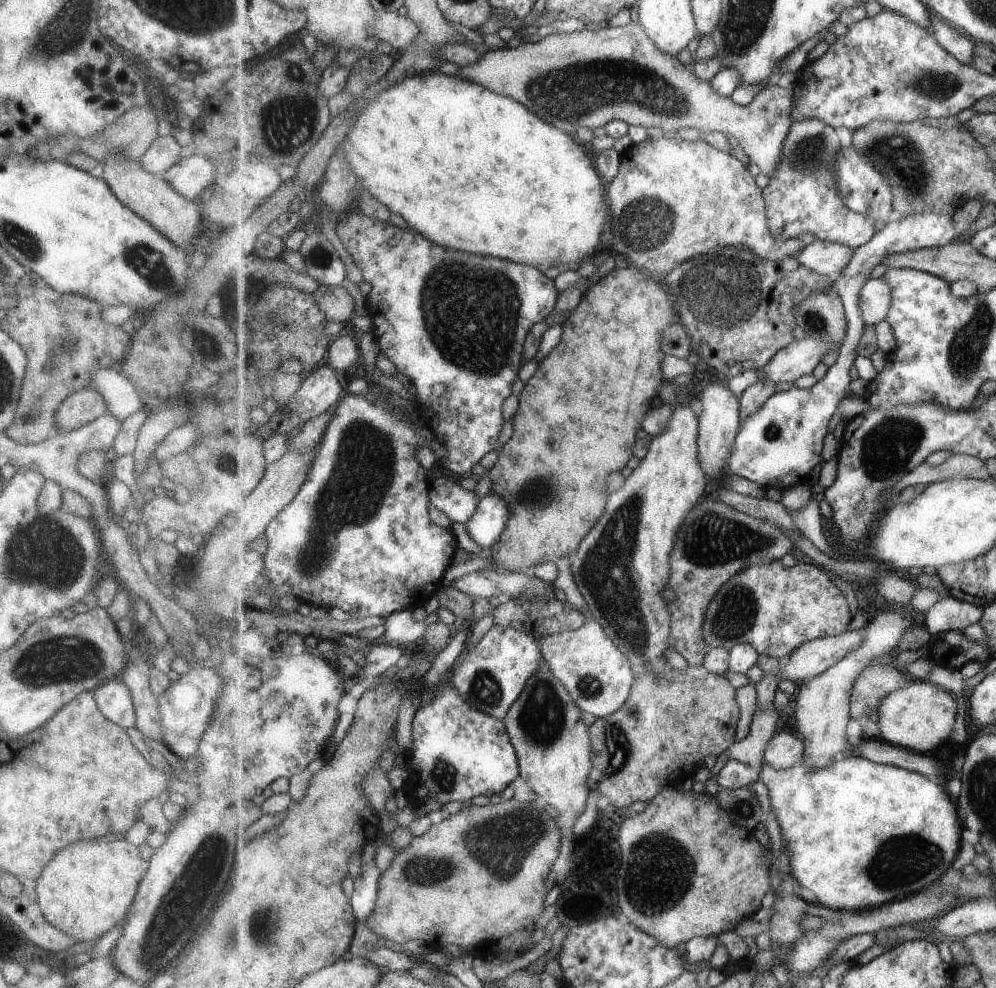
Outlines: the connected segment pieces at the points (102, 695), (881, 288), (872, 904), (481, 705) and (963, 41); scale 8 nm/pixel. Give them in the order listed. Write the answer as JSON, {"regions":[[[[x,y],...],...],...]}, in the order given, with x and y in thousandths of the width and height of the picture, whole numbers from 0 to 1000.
{"regions":[[[[119,686],[103,690],[92,699],[99,721],[113,733],[127,738],[135,735],[135,717],[128,695]]],[[[885,280],[872,282],[864,293],[864,314],[871,329],[891,324],[897,304],[897,293]]],[[[850,764],[842,767],[840,771],[836,771],[836,773],[827,778],[816,778],[806,772],[791,778],[779,778],[772,772],[767,771],[767,776],[763,779],[763,789],[772,800],[774,816],[776,816],[776,820],[779,823],[780,832],[782,832],[784,840],[785,854],[792,866],[793,879],[794,883],[796,883],[795,887],[804,897],[817,903],[820,908],[819,915],[826,918],[855,925],[883,920],[888,915],[895,914],[901,910],[922,906],[935,896],[943,893],[943,889],[957,877],[959,868],[963,866],[966,853],[965,844],[967,844],[967,839],[969,839],[968,833],[964,829],[963,816],[957,814],[957,808],[947,796],[938,794],[936,788],[932,788],[928,783],[902,775],[880,772],[864,765],[856,766]]],[[[497,633],[466,664],[453,690],[462,700],[462,705],[477,719],[506,730],[545,669],[547,666],[539,646],[519,636]]],[[[937,14],[936,31],[940,35],[940,39],[949,48],[957,57],[960,57],[967,64],[976,65],[980,43],[977,38],[966,33],[960,26],[957,26],[950,20],[943,19]]]]}

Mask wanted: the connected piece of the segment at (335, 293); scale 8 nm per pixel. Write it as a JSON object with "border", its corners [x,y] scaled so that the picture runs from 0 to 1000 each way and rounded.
{"border":[[[321,288],[313,299],[317,302],[322,314],[325,314],[329,324],[346,328],[356,320],[356,304],[343,288],[339,290]]]}

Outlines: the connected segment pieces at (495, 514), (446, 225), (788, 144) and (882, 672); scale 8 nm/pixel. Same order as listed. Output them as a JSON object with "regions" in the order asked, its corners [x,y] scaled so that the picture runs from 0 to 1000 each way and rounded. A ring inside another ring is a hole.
{"regions":[[[[492,497],[466,530],[470,543],[483,555],[492,556],[510,532],[512,516],[505,503]]],[[[436,71],[434,73],[425,73],[423,76],[415,76],[414,78],[402,81],[399,87],[392,88],[391,91],[385,92],[379,99],[372,101],[368,101],[366,99],[364,100],[365,103],[362,103],[363,105],[358,103],[358,106],[364,106],[365,110],[358,117],[356,123],[351,129],[351,132],[346,140],[346,144],[344,144],[344,146],[340,149],[343,150],[345,159],[351,164],[354,172],[359,176],[359,181],[361,182],[360,190],[370,192],[374,198],[380,200],[380,203],[387,205],[394,213],[394,215],[405,219],[407,224],[411,225],[411,230],[421,233],[424,238],[427,237],[427,241],[431,241],[431,243],[435,243],[435,245],[439,245],[439,247],[443,247],[443,249],[447,249],[447,251],[467,253],[467,255],[485,257],[485,259],[501,259],[501,261],[507,261],[507,263],[525,265],[525,267],[533,268],[534,270],[539,271],[541,271],[541,269],[553,270],[556,269],[556,267],[561,268],[564,266],[564,268],[570,272],[577,272],[583,266],[587,265],[587,263],[590,263],[592,259],[595,259],[599,253],[601,253],[601,249],[603,249],[603,239],[605,239],[605,229],[607,229],[607,225],[609,225],[609,223],[611,224],[612,221],[612,211],[610,207],[609,188],[606,186],[606,181],[603,180],[599,169],[597,170],[595,162],[593,162],[593,160],[591,160],[591,156],[589,156],[590,148],[588,146],[583,147],[576,138],[551,126],[547,120],[544,120],[542,116],[537,115],[534,111],[531,111],[531,108],[528,108],[525,104],[522,104],[513,98],[499,95],[493,90],[487,89],[482,85],[473,83],[469,80],[463,80],[462,77],[440,74]]],[[[824,120],[795,124],[786,147],[780,176],[766,190],[771,209],[771,228],[780,245],[790,245],[813,235],[819,242],[846,246],[857,252],[870,247],[881,235],[874,220],[854,213],[840,195],[840,176],[846,154],[840,132]]],[[[872,673],[861,686],[855,698],[855,727],[859,728],[866,739],[868,747],[881,748],[885,743],[884,713],[885,710],[897,699],[912,695],[917,686],[907,677],[895,673]]]]}

